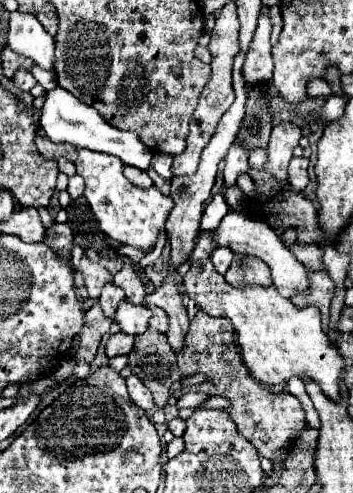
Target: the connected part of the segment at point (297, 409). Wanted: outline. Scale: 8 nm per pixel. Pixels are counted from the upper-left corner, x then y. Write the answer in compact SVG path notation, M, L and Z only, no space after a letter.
M200 310L190 322L184 346L178 352L178 364L186 374L206 374L208 382L216 386L216 392L232 402L228 412L238 426L238 434L242 434L260 456L274 462L276 468L284 468L280 462L284 462L288 448L294 446L306 428L304 408L292 394L272 394L264 384L252 378L236 346L234 328L228 318L212 318Z

